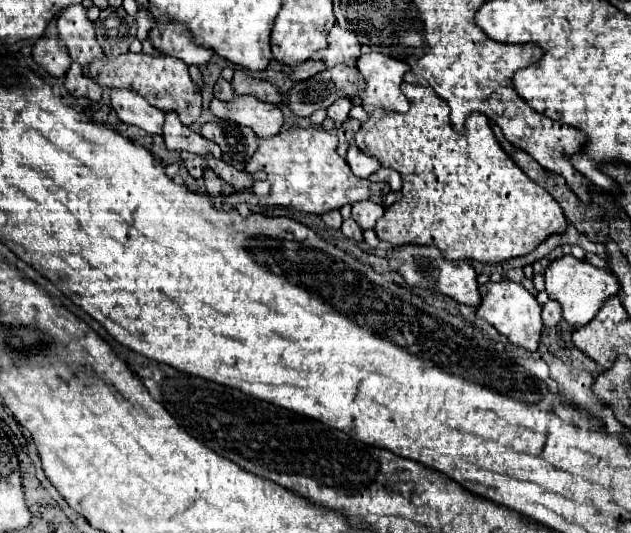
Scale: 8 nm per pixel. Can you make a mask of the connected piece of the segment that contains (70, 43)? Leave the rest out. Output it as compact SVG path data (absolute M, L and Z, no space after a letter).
M71 5L59 13L57 31L63 39L69 55L77 61L85 71L93 59L101 59L101 47L97 45L93 21L87 17L87 9L83 5Z

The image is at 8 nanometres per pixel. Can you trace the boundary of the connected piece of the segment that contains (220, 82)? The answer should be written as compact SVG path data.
M219 77L219 79L217 79L217 83L215 83L215 89L213 89L213 93L215 93L215 97L217 97L217 99L223 99L223 101L231 101L231 99L235 97L231 87L233 87L233 85L231 85L229 81L225 81L223 77Z

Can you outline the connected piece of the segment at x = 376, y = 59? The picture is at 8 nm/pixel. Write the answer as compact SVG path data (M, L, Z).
M367 53L357 59L357 69L365 77L361 101L369 113L373 113L377 107L401 113L409 109L409 101L401 93L401 81L409 71L409 65L383 53Z

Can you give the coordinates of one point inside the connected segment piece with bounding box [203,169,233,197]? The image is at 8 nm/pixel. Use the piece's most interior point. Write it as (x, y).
(213, 184)

